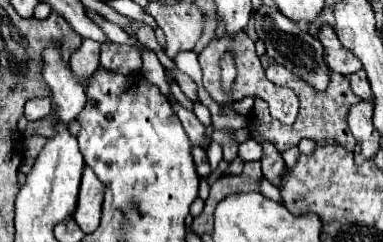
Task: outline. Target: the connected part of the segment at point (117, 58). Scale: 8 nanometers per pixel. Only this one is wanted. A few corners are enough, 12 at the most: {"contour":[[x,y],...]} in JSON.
{"contour":[[102,45],[100,67],[118,75],[142,69],[136,47]]}

